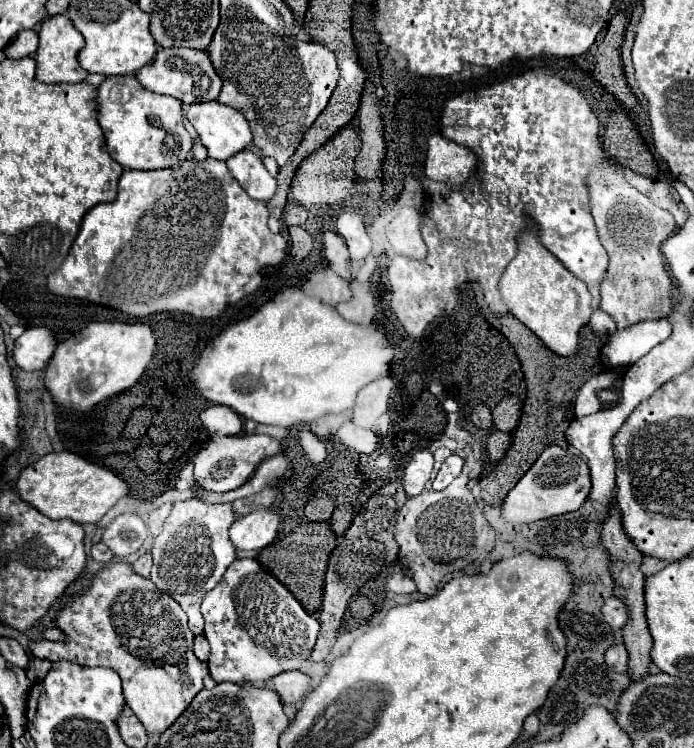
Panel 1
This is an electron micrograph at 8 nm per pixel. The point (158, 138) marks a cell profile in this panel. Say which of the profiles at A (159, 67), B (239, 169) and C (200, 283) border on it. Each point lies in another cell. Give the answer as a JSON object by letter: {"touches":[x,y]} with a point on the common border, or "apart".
{"A":{"touches":[159,93]},"B":"apart","C":{"touches":[158,168]}}

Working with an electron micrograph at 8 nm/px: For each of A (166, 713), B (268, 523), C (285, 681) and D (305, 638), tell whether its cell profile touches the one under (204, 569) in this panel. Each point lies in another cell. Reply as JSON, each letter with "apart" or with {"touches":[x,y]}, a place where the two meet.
{"A":{"touches":[176,601]},"B":{"touches":[228,534]},"C":"apart","D":{"touches":[208,592]}}

